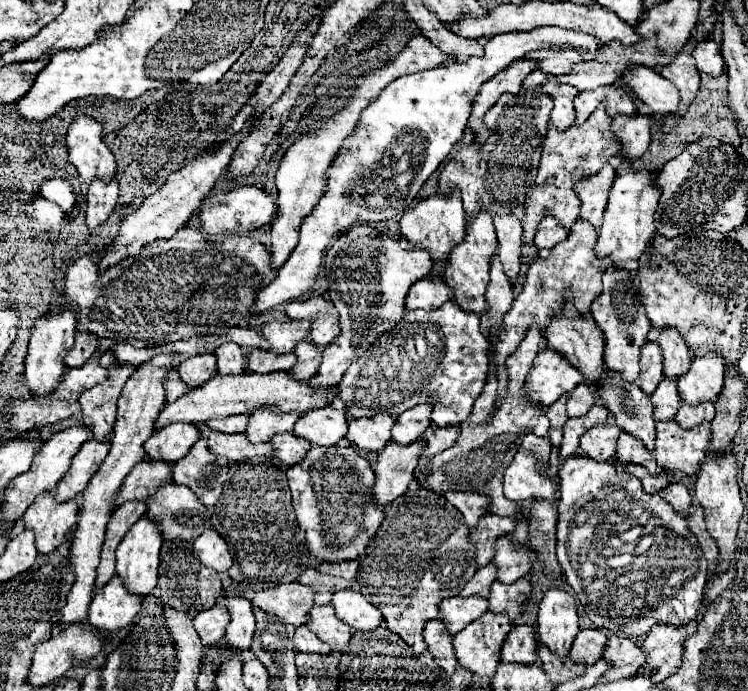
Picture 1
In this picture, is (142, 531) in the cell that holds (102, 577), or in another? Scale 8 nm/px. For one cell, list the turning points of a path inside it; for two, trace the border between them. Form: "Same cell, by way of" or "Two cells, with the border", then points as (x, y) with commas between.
Two cells, with the border (116, 576), (114, 565), (116, 565), (117, 548), (125, 534), (144, 517)

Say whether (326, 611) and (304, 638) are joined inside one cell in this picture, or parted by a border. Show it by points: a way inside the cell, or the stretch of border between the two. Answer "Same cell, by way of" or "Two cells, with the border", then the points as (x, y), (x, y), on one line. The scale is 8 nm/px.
Two cells, with the border (307, 625), (307, 628), (309, 628), (311, 632), (314, 632), (323, 642), (329, 644), (333, 653)

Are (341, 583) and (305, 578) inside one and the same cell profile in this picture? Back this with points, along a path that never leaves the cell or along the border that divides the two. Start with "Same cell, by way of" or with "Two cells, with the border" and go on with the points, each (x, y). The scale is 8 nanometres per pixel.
Same cell, by way of (323, 581)

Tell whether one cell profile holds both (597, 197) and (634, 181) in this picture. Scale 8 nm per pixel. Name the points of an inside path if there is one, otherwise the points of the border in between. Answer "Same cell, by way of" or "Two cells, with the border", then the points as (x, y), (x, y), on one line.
Two cells, with the border (598, 230), (603, 225), (603, 216), (605, 210), (607, 209), (609, 192), (611, 191), (613, 182), (615, 181), (617, 170)

